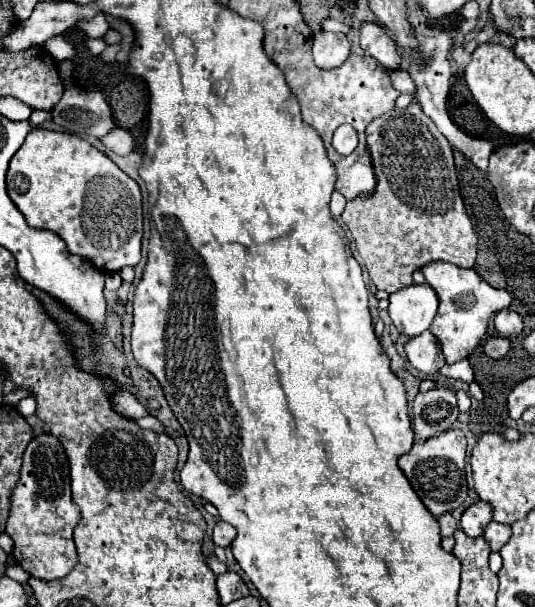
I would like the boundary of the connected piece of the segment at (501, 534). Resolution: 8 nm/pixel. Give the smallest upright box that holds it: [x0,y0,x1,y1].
[483,522,511,552]

